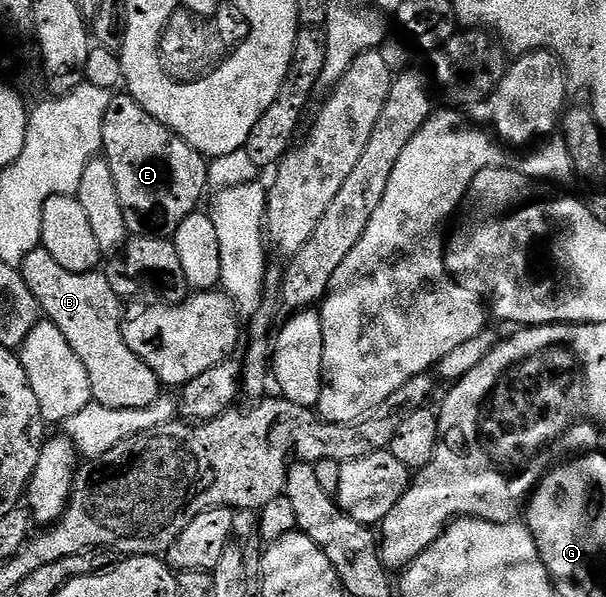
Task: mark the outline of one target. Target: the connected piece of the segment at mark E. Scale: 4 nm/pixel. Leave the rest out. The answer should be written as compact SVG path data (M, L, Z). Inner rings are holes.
M128 94L114 95L111 106L107 106L107 114L103 118L103 142L101 147L103 149L103 159L111 166L111 176L115 178L115 190L119 190L119 206L123 206L123 218L127 222L127 230L130 234L135 236L163 236L172 238L175 230L179 230L179 222L183 222L183 218L187 218L192 212L198 211L201 200L201 195L207 191L208 168L206 157L201 153L196 152L187 141L179 138L175 133L166 126L160 124L155 118L151 118L151 114L147 114L147 110L143 110L143 106L139 106L139 102L135 102L133 97Z

